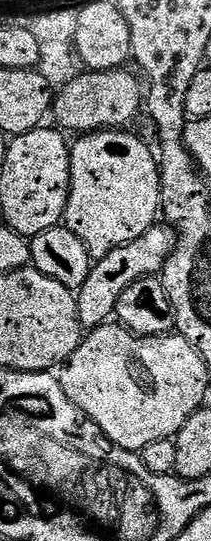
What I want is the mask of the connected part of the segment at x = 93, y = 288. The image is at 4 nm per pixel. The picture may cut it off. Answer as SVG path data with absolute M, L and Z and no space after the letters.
M159 221L148 229L148 233L144 233L144 237L136 237L136 241L120 245L120 249L112 249L112 253L101 256L91 266L84 285L76 291L83 328L103 326L109 320L106 318L109 315L111 318L117 312L120 297L124 297L124 289L128 289L136 281L165 272L166 264L170 262L177 245L178 232L173 226Z

